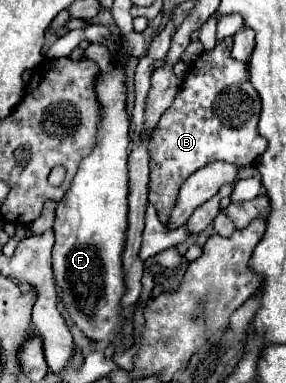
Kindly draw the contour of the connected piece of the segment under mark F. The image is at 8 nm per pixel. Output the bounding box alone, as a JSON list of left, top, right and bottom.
[52,61,130,341]

